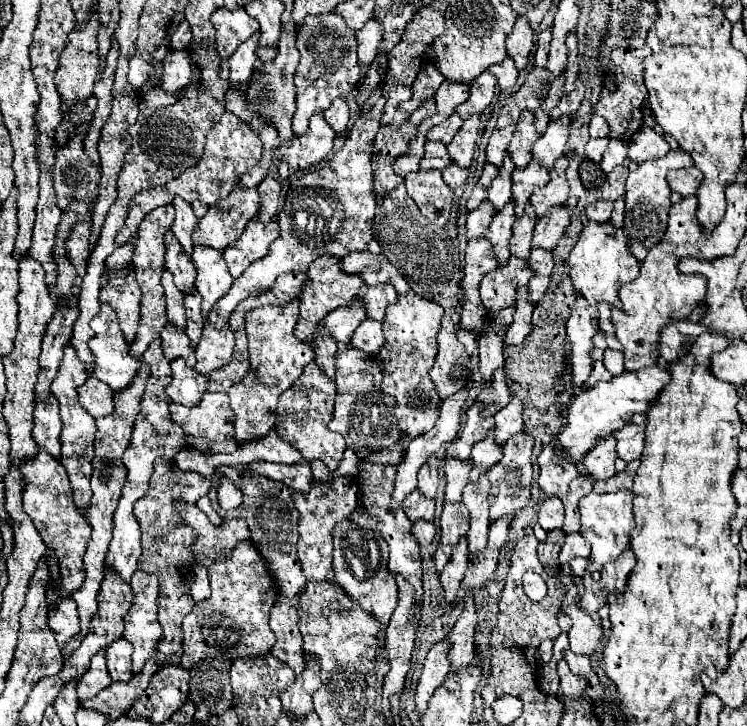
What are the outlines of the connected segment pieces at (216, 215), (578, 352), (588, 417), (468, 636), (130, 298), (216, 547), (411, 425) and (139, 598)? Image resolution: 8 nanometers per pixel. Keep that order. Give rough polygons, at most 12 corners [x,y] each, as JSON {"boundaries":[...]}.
{"boundaries":[[[257,189],[209,207],[193,243],[223,251],[257,217]],[[581,295],[567,321],[573,389],[583,389],[595,359],[597,307]],[[667,367],[625,371],[581,391],[557,433],[577,465],[671,381]],[[467,599],[447,635],[451,669],[473,661],[477,613]],[[125,279],[125,287],[103,287],[101,303],[115,309],[125,341],[137,337],[141,289]],[[175,503],[197,531],[195,561],[209,567],[229,555],[249,529],[243,519],[211,525],[197,505]],[[409,291],[387,307],[375,359],[405,443],[429,431],[443,311]],[[137,570],[123,637],[133,645],[133,675],[157,653],[159,584]]]}

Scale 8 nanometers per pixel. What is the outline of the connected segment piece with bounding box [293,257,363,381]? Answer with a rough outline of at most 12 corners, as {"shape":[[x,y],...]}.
{"shape":[[315,259],[293,335],[315,347],[315,363],[333,381],[337,341],[323,327],[329,311],[353,303],[363,287]]}

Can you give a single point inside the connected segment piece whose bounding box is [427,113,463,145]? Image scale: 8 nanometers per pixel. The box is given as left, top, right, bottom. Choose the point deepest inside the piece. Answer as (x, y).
(444, 132)

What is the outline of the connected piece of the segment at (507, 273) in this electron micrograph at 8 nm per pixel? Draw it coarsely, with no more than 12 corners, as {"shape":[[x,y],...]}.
{"shape":[[523,259],[487,273],[481,299],[489,311],[511,307],[533,271]]}

